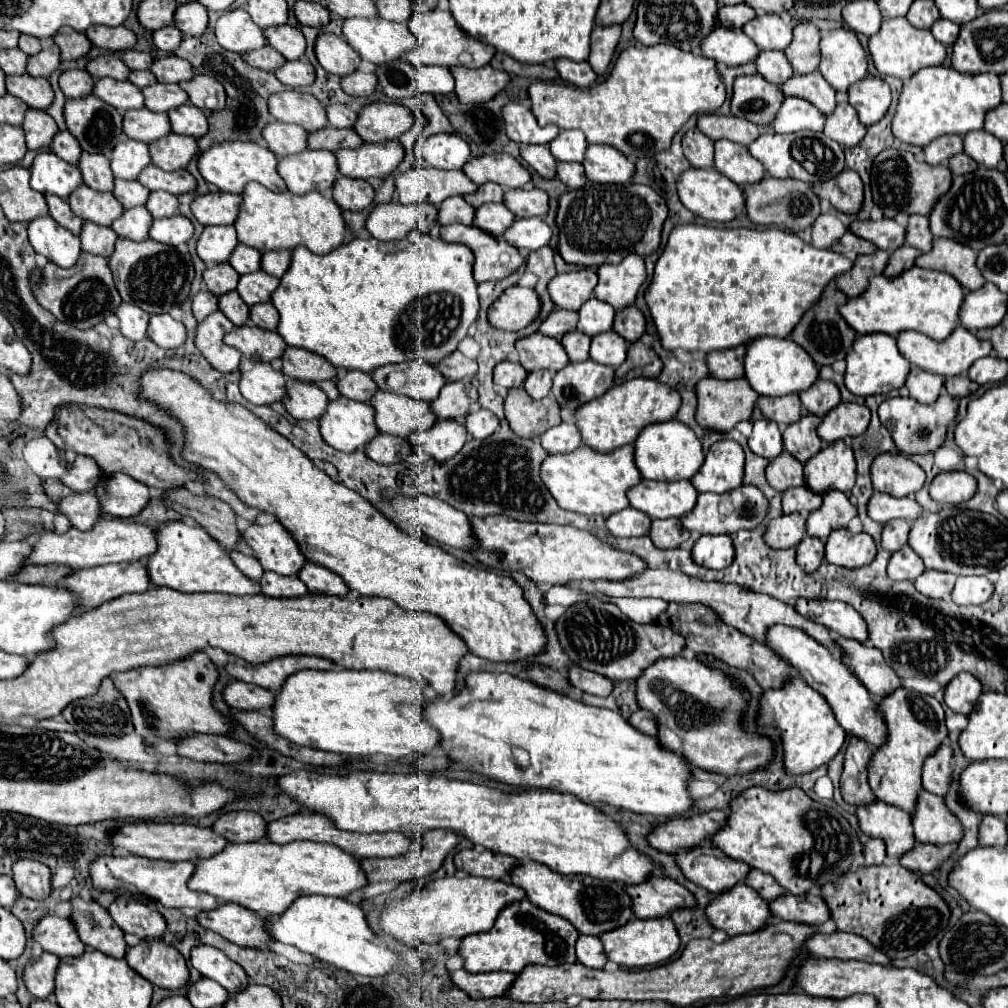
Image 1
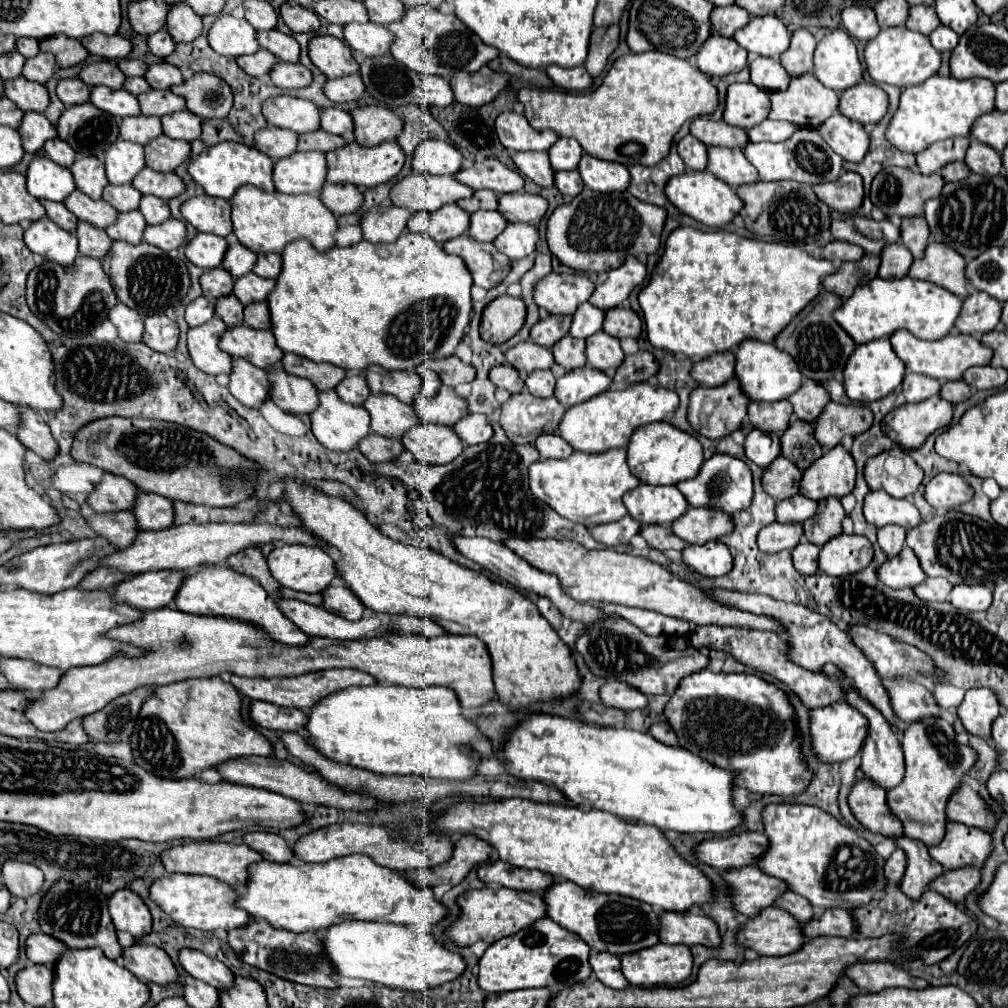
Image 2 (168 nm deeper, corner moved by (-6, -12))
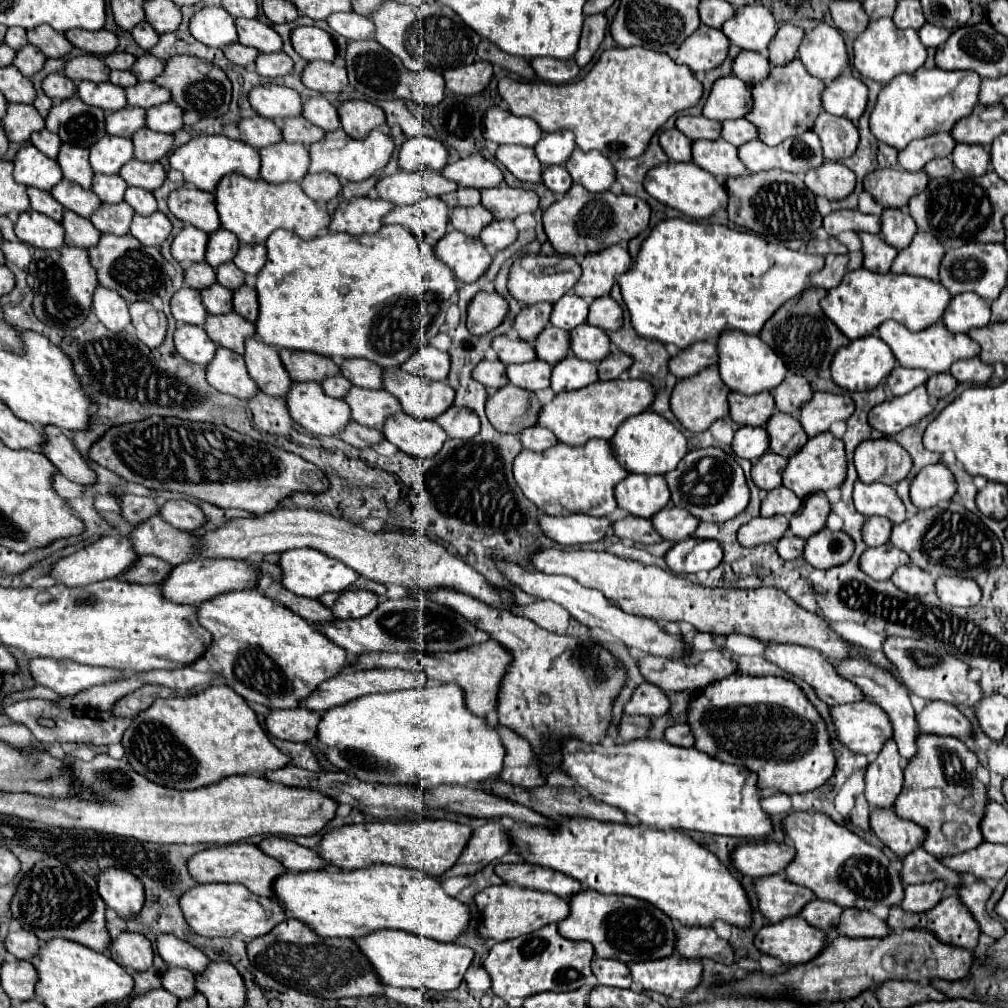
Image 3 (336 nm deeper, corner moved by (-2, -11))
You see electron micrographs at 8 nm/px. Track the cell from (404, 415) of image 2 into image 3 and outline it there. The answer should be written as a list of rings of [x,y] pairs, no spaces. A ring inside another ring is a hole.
[[[353,387],[345,401],[351,407],[351,417],[359,425],[371,427],[381,431],[385,421],[393,417],[395,413],[401,411],[401,403],[387,393],[385,389],[373,391],[373,389],[363,389],[363,387]]]

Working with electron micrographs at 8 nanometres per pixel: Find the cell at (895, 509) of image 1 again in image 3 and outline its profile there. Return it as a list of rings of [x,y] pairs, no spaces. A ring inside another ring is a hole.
[[[857,481],[853,491],[853,501],[855,501],[855,509],[865,517],[881,515],[893,521],[895,525],[905,521],[905,513],[907,513],[905,505],[897,497],[895,487],[891,485],[881,485],[881,483],[865,485]]]

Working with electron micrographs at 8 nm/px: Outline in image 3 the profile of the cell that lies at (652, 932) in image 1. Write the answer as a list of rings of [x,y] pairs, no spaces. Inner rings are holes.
[[[669,955],[645,963],[629,963],[631,977],[645,991],[657,991],[667,997],[685,995],[701,981],[701,961],[681,955]]]

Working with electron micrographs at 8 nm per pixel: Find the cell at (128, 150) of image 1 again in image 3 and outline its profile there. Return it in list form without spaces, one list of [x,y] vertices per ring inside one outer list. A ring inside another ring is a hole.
[[[105,135],[91,147],[91,167],[95,173],[117,175],[125,163],[133,159],[131,139]]]

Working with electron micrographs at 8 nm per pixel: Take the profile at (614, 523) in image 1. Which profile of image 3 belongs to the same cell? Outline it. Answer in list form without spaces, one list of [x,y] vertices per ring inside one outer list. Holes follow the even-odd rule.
[[[541,515],[541,529],[547,537],[555,539],[563,547],[597,543],[607,537],[613,521],[607,517],[589,517],[589,515],[567,515],[567,517],[551,517]]]

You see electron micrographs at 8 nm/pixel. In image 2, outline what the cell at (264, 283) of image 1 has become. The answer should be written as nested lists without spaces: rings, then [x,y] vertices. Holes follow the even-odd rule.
[[[249,272],[247,276],[235,278],[233,282],[233,294],[239,298],[243,306],[257,302],[257,300],[267,300],[267,294],[273,290],[275,280],[269,278],[259,278],[257,274]]]

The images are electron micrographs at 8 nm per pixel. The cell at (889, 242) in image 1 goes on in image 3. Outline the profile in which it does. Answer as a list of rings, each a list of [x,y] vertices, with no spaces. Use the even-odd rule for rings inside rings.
[[[839,209],[823,219],[823,229],[835,237],[841,231],[855,233],[881,233],[881,219],[877,215],[865,215],[857,209]]]

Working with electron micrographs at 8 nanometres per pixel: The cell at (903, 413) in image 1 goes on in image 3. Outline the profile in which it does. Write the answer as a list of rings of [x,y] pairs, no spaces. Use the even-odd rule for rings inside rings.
[[[917,387],[909,395],[891,397],[881,405],[873,407],[869,411],[869,425],[881,431],[883,435],[891,437],[903,431],[905,427],[919,423],[923,417],[931,413],[933,413],[933,405],[925,387]]]

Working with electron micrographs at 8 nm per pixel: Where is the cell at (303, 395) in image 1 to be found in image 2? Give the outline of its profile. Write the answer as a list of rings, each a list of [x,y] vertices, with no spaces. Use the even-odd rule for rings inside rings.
[[[271,366],[267,370],[269,374],[269,398],[285,412],[289,414],[311,414],[317,404],[317,388],[313,388],[313,384],[309,384],[309,380],[305,378],[297,378],[297,376],[289,376],[285,370],[279,370],[275,366]]]

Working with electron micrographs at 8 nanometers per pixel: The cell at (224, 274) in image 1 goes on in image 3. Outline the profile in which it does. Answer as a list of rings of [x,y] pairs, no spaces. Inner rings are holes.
[[[193,263],[185,269],[185,283],[191,287],[191,289],[207,289],[211,285],[217,283],[217,275],[215,275],[215,269],[209,267],[209,263]]]

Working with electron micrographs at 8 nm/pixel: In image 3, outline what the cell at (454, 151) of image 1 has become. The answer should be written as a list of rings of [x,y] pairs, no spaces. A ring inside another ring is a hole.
[[[413,137],[407,139],[399,151],[399,167],[403,171],[419,171],[433,169],[441,171],[449,161],[449,151],[443,143],[431,137]]]

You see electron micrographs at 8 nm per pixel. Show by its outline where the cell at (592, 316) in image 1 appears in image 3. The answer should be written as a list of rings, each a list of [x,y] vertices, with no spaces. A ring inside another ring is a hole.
[[[569,293],[565,295],[565,299],[553,305],[551,325],[565,329],[565,331],[573,331],[575,327],[587,323],[587,315],[589,315],[589,303],[577,297],[575,293]]]

